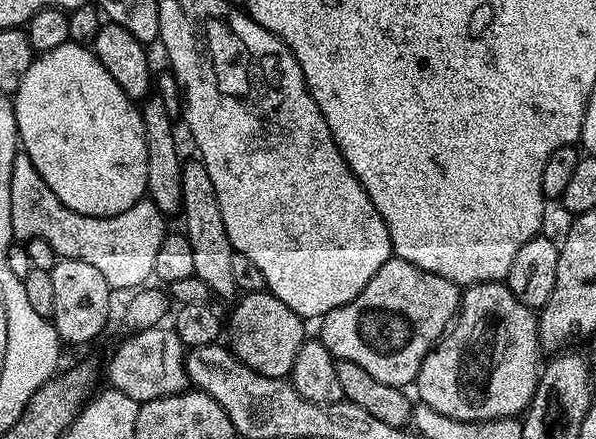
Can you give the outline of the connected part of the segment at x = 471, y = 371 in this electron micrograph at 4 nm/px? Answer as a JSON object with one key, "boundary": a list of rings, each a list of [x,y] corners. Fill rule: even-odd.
{"boundary":[[[505,281],[481,282],[475,286],[465,287],[461,291],[458,304],[458,313],[449,327],[447,333],[443,334],[434,347],[428,352],[428,356],[422,362],[418,373],[416,389],[420,397],[421,405],[428,408],[436,408],[436,412],[444,412],[452,420],[464,420],[465,422],[483,422],[484,420],[496,420],[497,418],[518,418],[530,406],[532,396],[536,392],[539,373],[544,365],[544,354],[538,345],[538,320],[535,311],[531,307],[520,304],[516,296],[506,287]]]}

